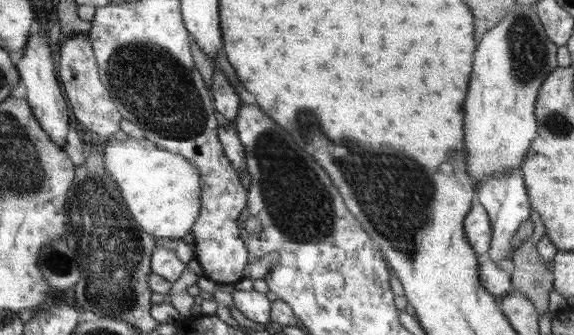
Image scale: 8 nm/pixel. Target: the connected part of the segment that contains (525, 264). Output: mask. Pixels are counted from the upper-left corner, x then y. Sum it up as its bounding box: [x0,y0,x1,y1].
[511,238,553,315]

